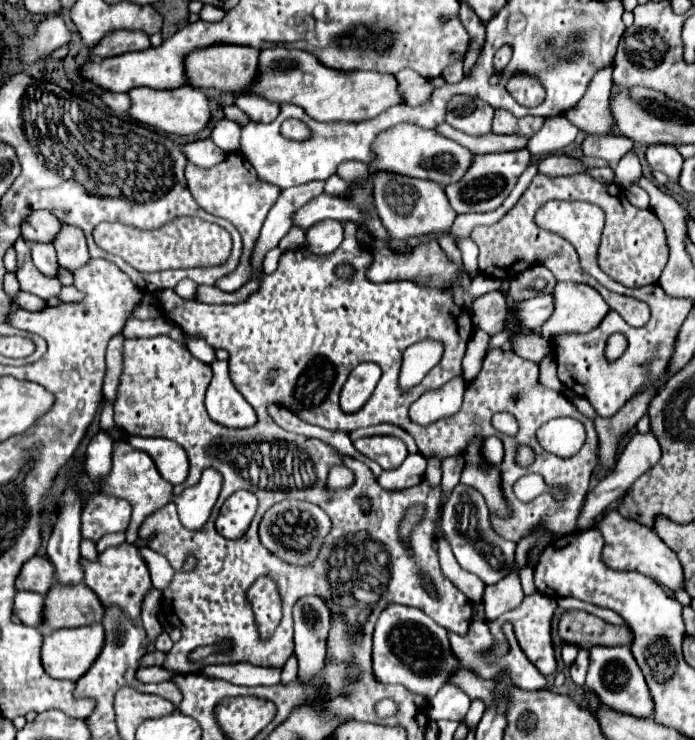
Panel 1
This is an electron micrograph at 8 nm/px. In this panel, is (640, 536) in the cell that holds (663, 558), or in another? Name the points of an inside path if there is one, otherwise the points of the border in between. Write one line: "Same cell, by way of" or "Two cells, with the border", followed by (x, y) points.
Same cell, by way of (647, 552)

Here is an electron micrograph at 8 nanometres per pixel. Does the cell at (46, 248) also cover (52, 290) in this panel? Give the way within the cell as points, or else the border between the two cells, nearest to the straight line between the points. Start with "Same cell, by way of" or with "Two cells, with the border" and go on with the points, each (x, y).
Two cells, with the border (29, 243), (29, 250), (31, 250), (31, 256), (34, 265), (36, 265), (36, 267), (42, 273), (44, 273), (44, 275), (57, 278)

